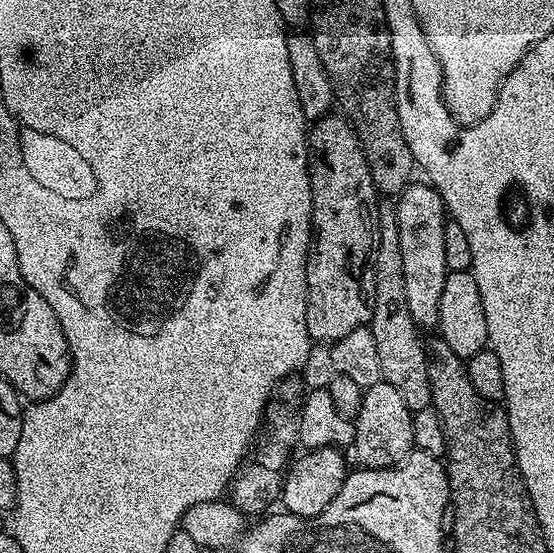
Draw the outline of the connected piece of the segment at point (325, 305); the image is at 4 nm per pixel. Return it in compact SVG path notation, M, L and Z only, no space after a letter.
M330 114L324 120L316 121L308 129L309 138L309 181L311 182L311 202L313 203L313 230L309 245L309 261L305 264L305 277L307 278L307 330L309 338L314 342L332 342L351 334L351 330L366 327L373 319L373 303L375 302L375 270L373 258L377 255L377 202L379 193L373 185L371 170L367 166L367 158L361 149L361 143L357 137L357 131L352 124L341 114Z

